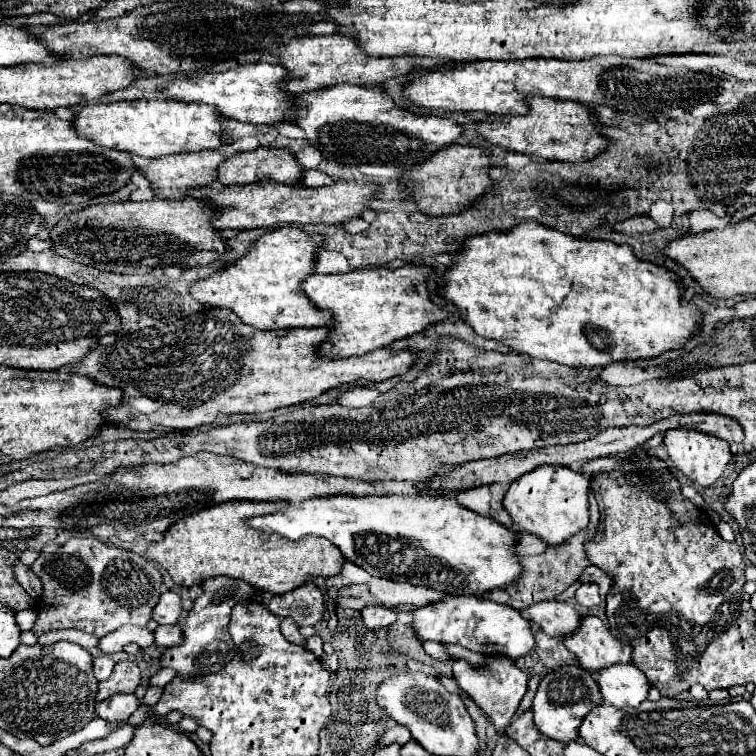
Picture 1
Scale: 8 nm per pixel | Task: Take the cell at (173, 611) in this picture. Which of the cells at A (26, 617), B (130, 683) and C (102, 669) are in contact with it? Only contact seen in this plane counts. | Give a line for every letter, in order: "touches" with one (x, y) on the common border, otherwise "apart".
A: apart
B: apart
C: apart

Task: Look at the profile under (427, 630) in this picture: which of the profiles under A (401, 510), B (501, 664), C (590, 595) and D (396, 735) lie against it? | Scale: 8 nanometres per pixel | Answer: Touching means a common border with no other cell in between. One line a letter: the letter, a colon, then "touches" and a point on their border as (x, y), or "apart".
A: touches (460, 595)
B: touches (502, 654)
C: apart
D: apart

